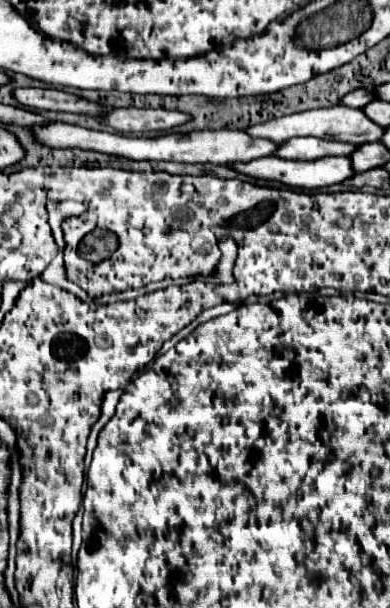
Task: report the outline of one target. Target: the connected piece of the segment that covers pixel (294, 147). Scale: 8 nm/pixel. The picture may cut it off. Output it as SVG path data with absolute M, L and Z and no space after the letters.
M291 138L291 142L281 144L275 156L285 160L319 160L323 156L347 156L353 154L355 146L335 140L319 140L319 138Z

